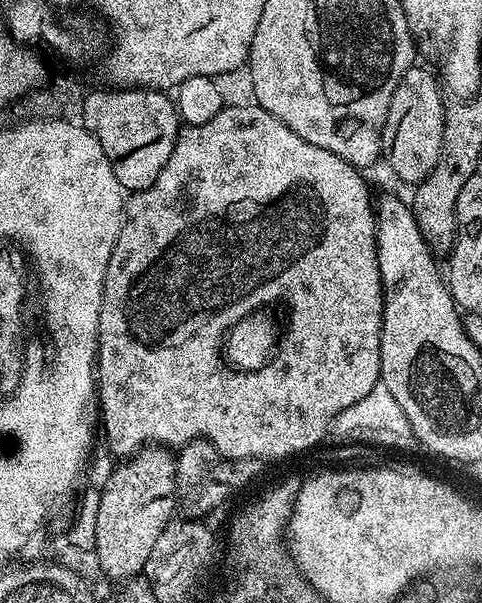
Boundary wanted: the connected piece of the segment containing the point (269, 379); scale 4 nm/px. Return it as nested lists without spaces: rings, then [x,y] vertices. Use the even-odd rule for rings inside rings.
[[[254,103],[228,104],[220,113],[213,115],[209,123],[180,128],[173,155],[169,155],[169,163],[161,167],[161,175],[157,175],[147,189],[132,192],[126,198],[123,226],[105,271],[99,316],[97,405],[99,401],[99,409],[103,412],[103,433],[116,458],[126,458],[146,443],[178,447],[194,437],[205,437],[215,444],[216,454],[220,458],[253,456],[272,463],[313,448],[322,437],[326,438],[330,434],[333,419],[341,415],[345,407],[352,407],[357,399],[365,399],[365,395],[369,395],[369,391],[380,384],[383,284],[375,242],[377,213],[363,176],[355,166],[341,159],[341,155],[333,155],[333,151],[325,151],[325,147],[313,147],[313,143],[305,143],[305,139],[289,131],[281,119],[269,115],[269,111]],[[279,300],[287,301],[291,318],[287,321],[287,334],[284,332],[278,342],[277,352],[260,370],[247,371],[232,367],[224,354],[225,338],[231,328],[242,317],[270,306],[270,301]]]

